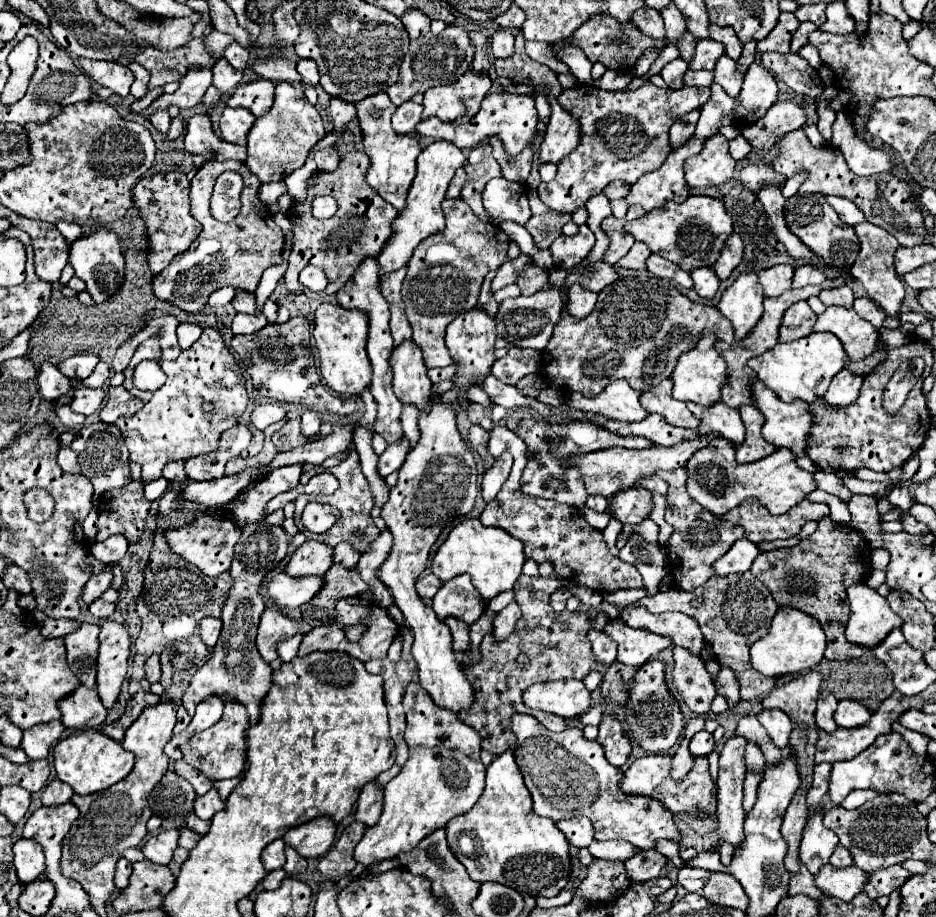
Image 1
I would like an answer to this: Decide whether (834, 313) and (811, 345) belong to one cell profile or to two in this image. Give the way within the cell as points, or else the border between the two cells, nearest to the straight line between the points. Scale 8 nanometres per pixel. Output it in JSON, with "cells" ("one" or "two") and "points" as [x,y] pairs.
{"cells":"two","points":[[814,332],[835,334],[838,340],[842,342],[844,350],[851,361],[860,361],[868,357],[876,349],[879,340]]}

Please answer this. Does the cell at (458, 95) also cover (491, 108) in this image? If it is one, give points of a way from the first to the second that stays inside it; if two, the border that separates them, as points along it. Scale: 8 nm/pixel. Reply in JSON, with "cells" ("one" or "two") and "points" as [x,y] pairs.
{"cells":"two","points":[[421,119],[436,117],[437,119],[442,120],[442,122],[451,122],[463,125],[467,124],[480,111],[484,98],[490,93]]}

